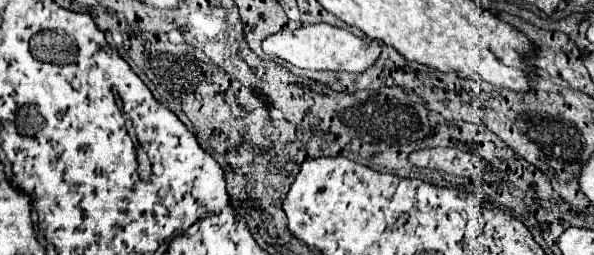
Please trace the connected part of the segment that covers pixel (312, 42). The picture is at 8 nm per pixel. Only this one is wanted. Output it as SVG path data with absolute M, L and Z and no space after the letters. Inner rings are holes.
M327 23L299 27L295 31L281 31L263 41L263 51L267 57L279 57L299 69L313 69L313 71L349 71L349 73L363 73L369 69L381 55L381 47L377 43L365 41L355 37L345 29L331 27Z

